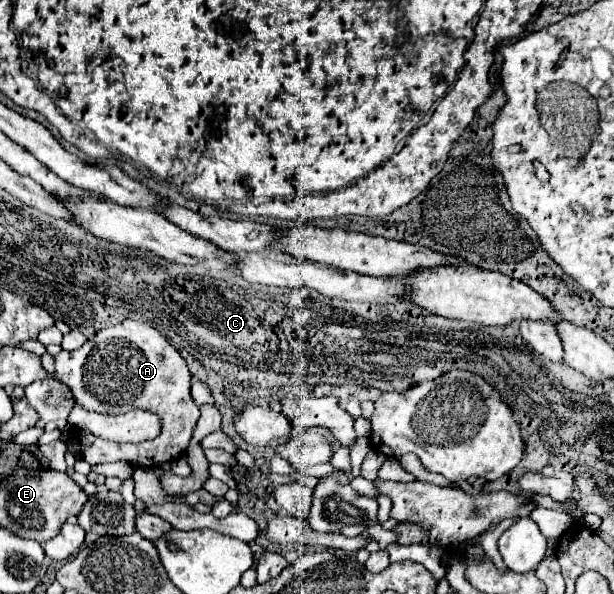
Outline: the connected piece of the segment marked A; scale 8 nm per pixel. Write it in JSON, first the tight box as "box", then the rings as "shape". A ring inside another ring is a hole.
{"box":[55,320,199,468],"shape":[[[123,320],[113,328],[97,332],[79,350],[63,350],[61,354],[57,354],[55,376],[73,390],[77,402],[81,406],[87,406],[87,410],[123,414],[127,410],[133,410],[135,406],[143,406],[145,410],[155,410],[161,418],[159,438],[139,444],[113,444],[103,442],[101,438],[91,438],[91,434],[75,432],[71,436],[73,444],[69,446],[75,456],[83,456],[89,464],[125,460],[133,466],[157,468],[181,458],[181,454],[185,452],[193,428],[199,420],[199,408],[193,404],[193,398],[189,394],[191,372],[181,354],[153,326],[135,320]]]}

